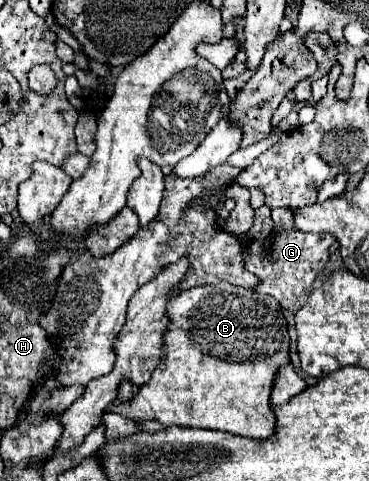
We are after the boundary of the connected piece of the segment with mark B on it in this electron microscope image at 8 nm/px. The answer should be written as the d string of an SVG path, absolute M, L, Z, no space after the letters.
M218 283L176 293L168 301L168 317L172 325L164 337L162 373L152 373L150 381L138 389L132 401L110 405L106 411L116 411L134 421L160 421L166 427L202 427L252 439L268 439L274 435L276 417L270 405L270 393L278 369L290 363L288 321L280 303L270 295Z

